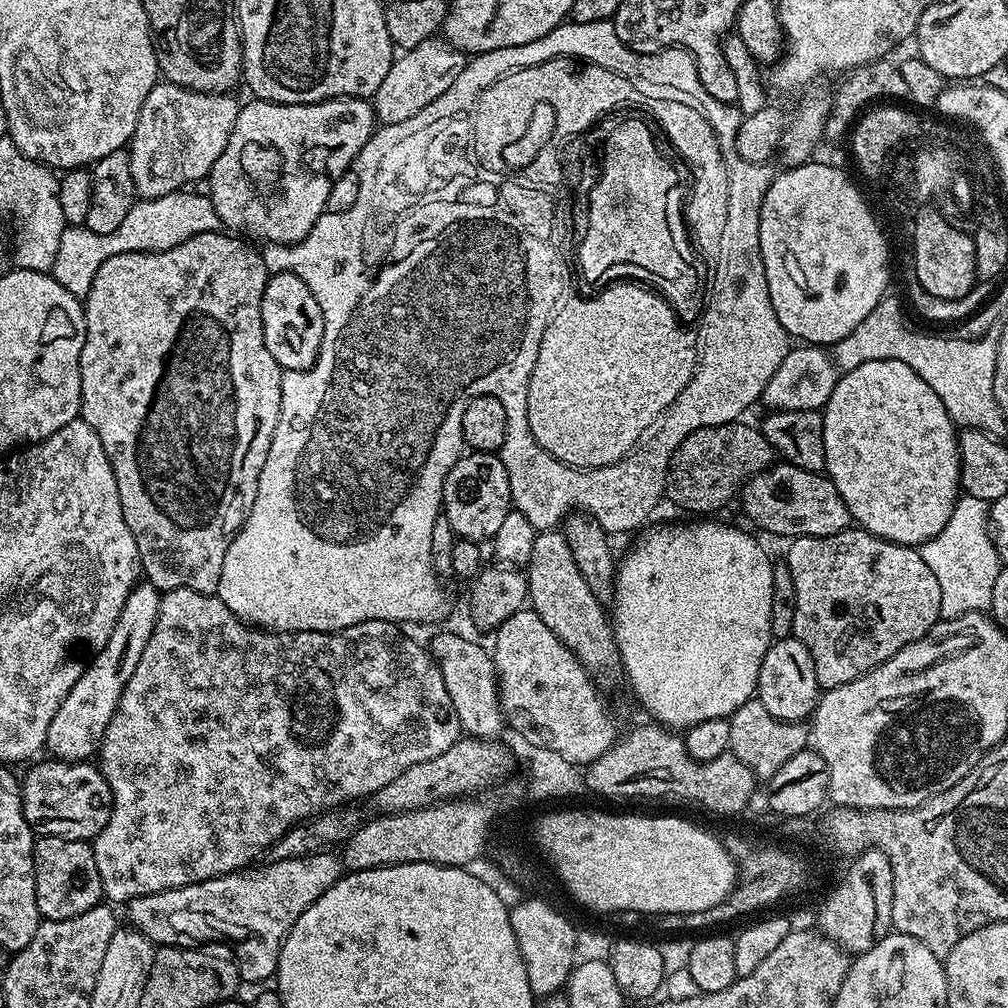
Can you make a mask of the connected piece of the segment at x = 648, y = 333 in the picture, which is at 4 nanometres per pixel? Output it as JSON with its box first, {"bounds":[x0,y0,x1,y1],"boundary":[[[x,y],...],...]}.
{"bounds":[526,282,698,468],"boundary":[[[626,282],[612,285],[610,288],[597,291],[589,300],[572,300],[561,303],[556,315],[548,322],[548,328],[542,334],[542,342],[538,346],[538,358],[534,362],[534,370],[530,374],[530,386],[526,398],[526,410],[530,418],[530,434],[554,458],[571,468],[601,468],[623,460],[644,437],[644,432],[653,422],[666,411],[686,390],[686,386],[696,375],[698,367],[698,336],[695,331],[687,332],[676,311],[669,306],[662,296],[650,291],[649,288],[630,286]]]}

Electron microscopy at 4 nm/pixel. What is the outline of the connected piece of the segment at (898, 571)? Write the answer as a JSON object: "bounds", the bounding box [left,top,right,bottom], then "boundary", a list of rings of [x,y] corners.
{"bounds":[786,526,942,689],"boundary":[[[849,526],[846,530],[829,536],[797,536],[789,544],[792,545],[788,548],[786,563],[794,578],[794,595],[798,597],[798,606],[794,606],[792,636],[798,642],[802,642],[806,650],[810,650],[810,658],[814,658],[814,674],[818,674],[821,689],[837,688],[846,682],[854,682],[854,678],[862,674],[873,672],[882,662],[886,662],[891,656],[901,652],[907,644],[920,640],[927,632],[931,632],[932,627],[941,619],[942,590],[938,590],[938,578],[934,578],[930,566],[922,562],[920,553],[915,547],[883,540],[865,532],[859,526]]]}

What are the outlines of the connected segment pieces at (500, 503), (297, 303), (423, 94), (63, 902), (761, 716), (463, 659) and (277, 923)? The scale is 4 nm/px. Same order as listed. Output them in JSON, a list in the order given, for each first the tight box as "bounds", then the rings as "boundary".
[{"bounds":[442,451,513,542],"boundary":[[[469,451],[468,456],[461,455],[444,483],[442,512],[449,519],[455,535],[465,540],[477,542],[491,541],[498,534],[498,526],[502,526],[506,514],[513,511],[510,478],[506,474],[506,466],[500,461],[499,455],[490,452]]]},{"bounds":[262,272,324,372],"boundary":[[[292,272],[269,275],[262,294],[262,334],[266,338],[266,350],[274,354],[274,362],[278,362],[284,372],[314,366],[324,337],[322,306],[318,306],[318,298],[310,294],[310,286]]]},{"bounds":[370,38,469,125],"boundary":[[[433,38],[422,42],[422,46],[414,46],[401,51],[393,59],[386,78],[382,78],[382,86],[378,86],[376,95],[371,97],[370,103],[377,121],[385,125],[406,122],[406,118],[414,118],[418,110],[426,110],[426,106],[430,106],[434,98],[450,90],[454,78],[462,74],[468,61],[469,57],[465,53],[459,48],[452,47],[443,38]]]},{"bounds":[34,836,104,920],"boundary":[[[40,836],[34,846],[34,886],[38,910],[46,920],[74,918],[101,903],[104,887],[91,843],[61,836]]]},{"bounds":[727,698,810,782],"boundary":[[[758,698],[748,700],[738,710],[734,710],[732,715],[727,717],[730,722],[730,742],[728,743],[731,755],[736,756],[756,776],[757,781],[767,782],[771,780],[794,754],[805,751],[810,744],[810,728],[807,723],[795,720],[779,720],[762,706]]]},{"bounds":[430,632,506,738],"boundary":[[[440,632],[430,643],[430,651],[438,670],[442,670],[442,682],[446,682],[446,694],[450,694],[461,729],[477,738],[499,737],[499,732],[505,731],[506,721],[504,711],[500,709],[496,663],[492,661],[489,649],[456,632]]]},{"bounds":[127,851,345,982],"boundary":[[[335,851],[314,852],[310,856],[299,856],[289,860],[272,860],[265,868],[249,867],[247,870],[228,872],[224,876],[215,876],[190,886],[171,888],[158,894],[127,901],[127,923],[141,932],[146,939],[156,946],[176,946],[181,943],[180,936],[189,936],[192,942],[231,942],[233,945],[244,944],[240,979],[258,982],[276,975],[278,958],[282,942],[291,930],[292,924],[306,911],[318,897],[340,877],[345,875],[344,861]]]}]

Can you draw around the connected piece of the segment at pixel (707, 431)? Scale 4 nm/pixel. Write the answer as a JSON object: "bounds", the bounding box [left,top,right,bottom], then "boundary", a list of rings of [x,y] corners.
{"bounds":[664,422,774,514],"boundary":[[[745,422],[710,426],[702,430],[694,430],[678,446],[668,469],[668,484],[664,488],[667,503],[677,504],[684,512],[700,512],[696,514],[716,514],[719,508],[727,506],[731,500],[737,499],[744,483],[760,472],[765,472],[774,463],[774,453],[770,442],[766,442],[763,431],[759,427],[751,428]]]}

